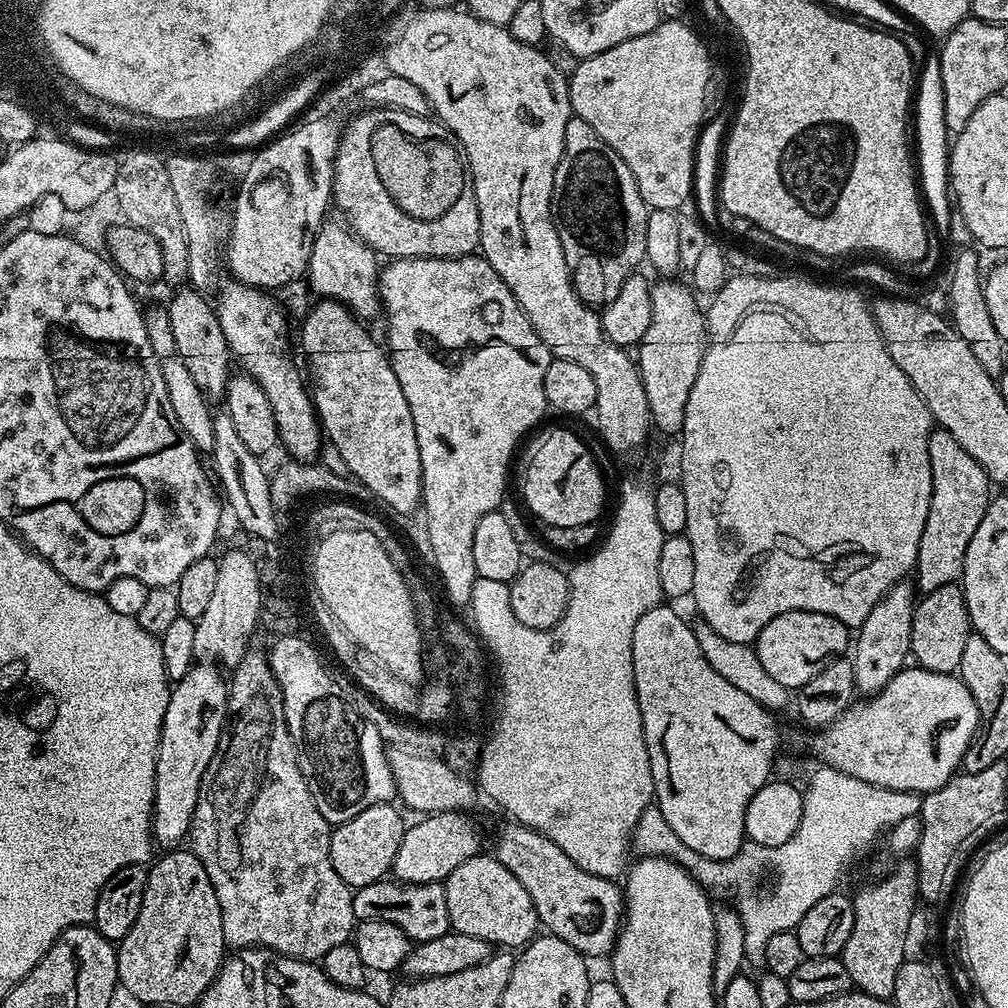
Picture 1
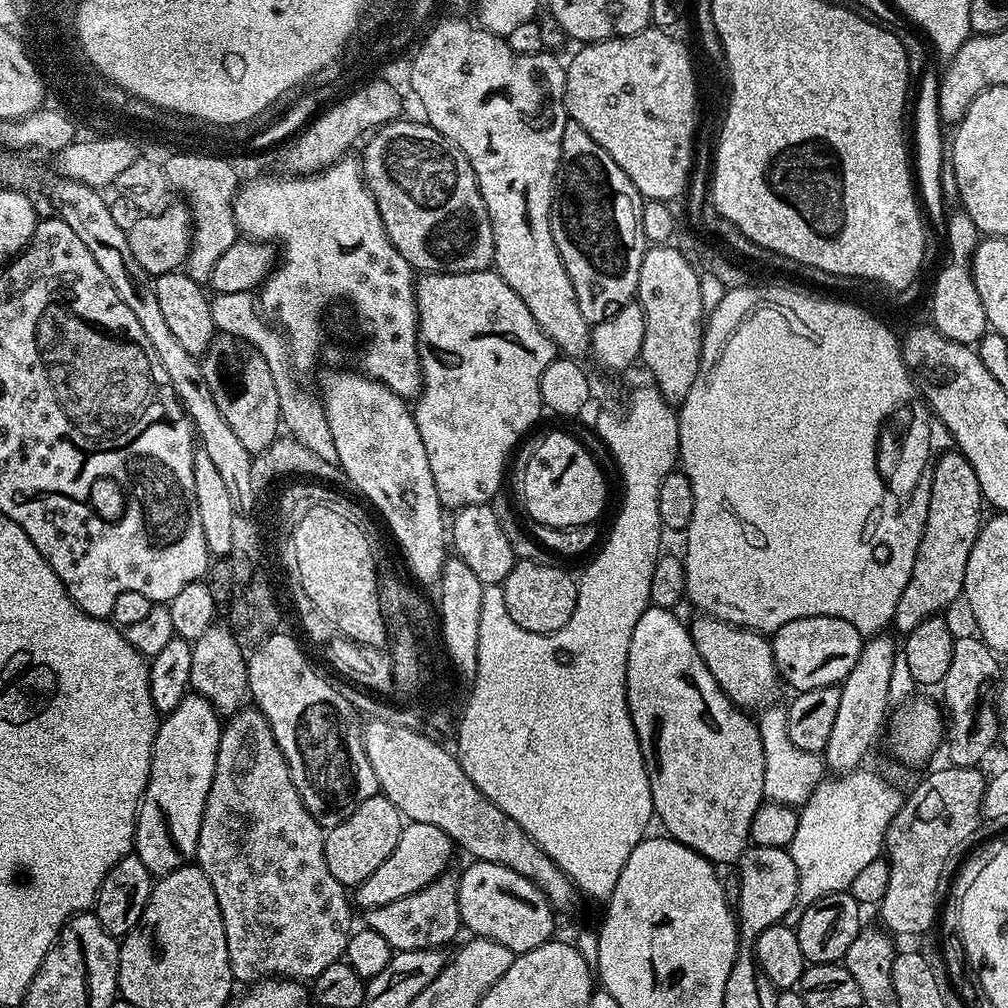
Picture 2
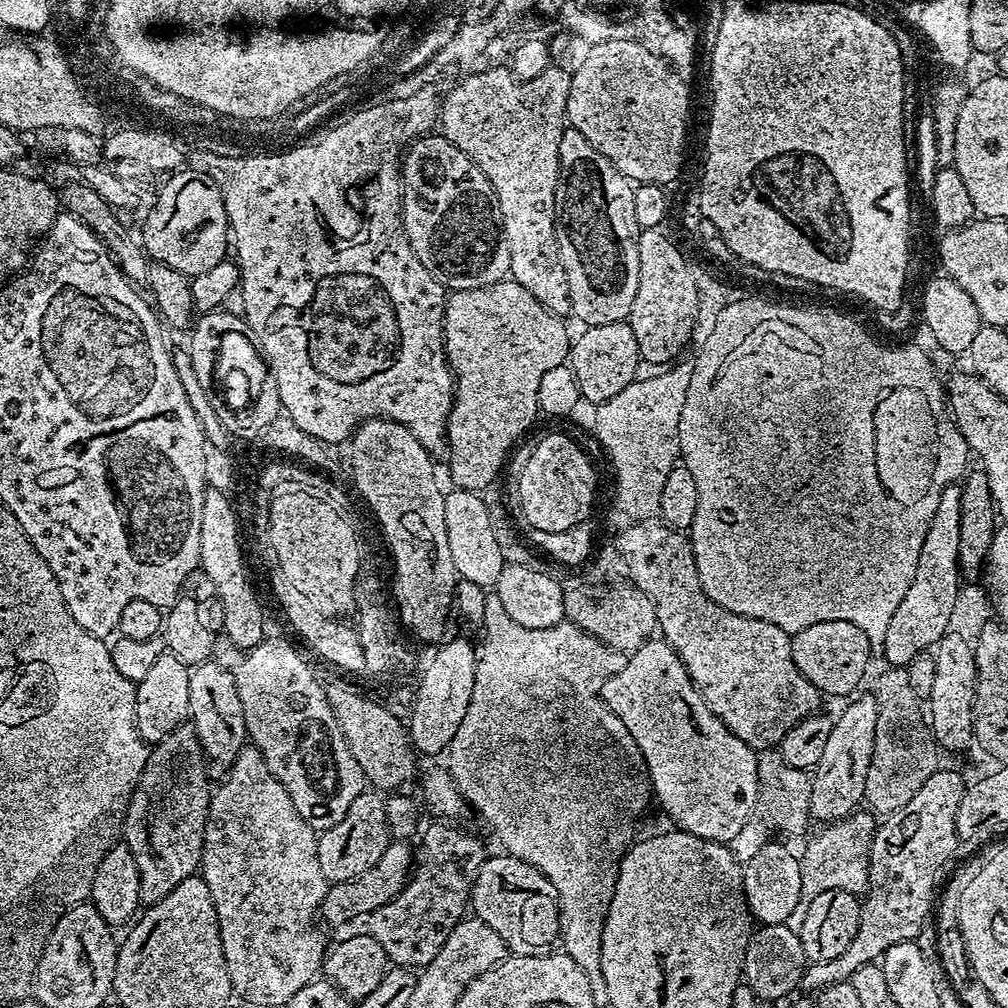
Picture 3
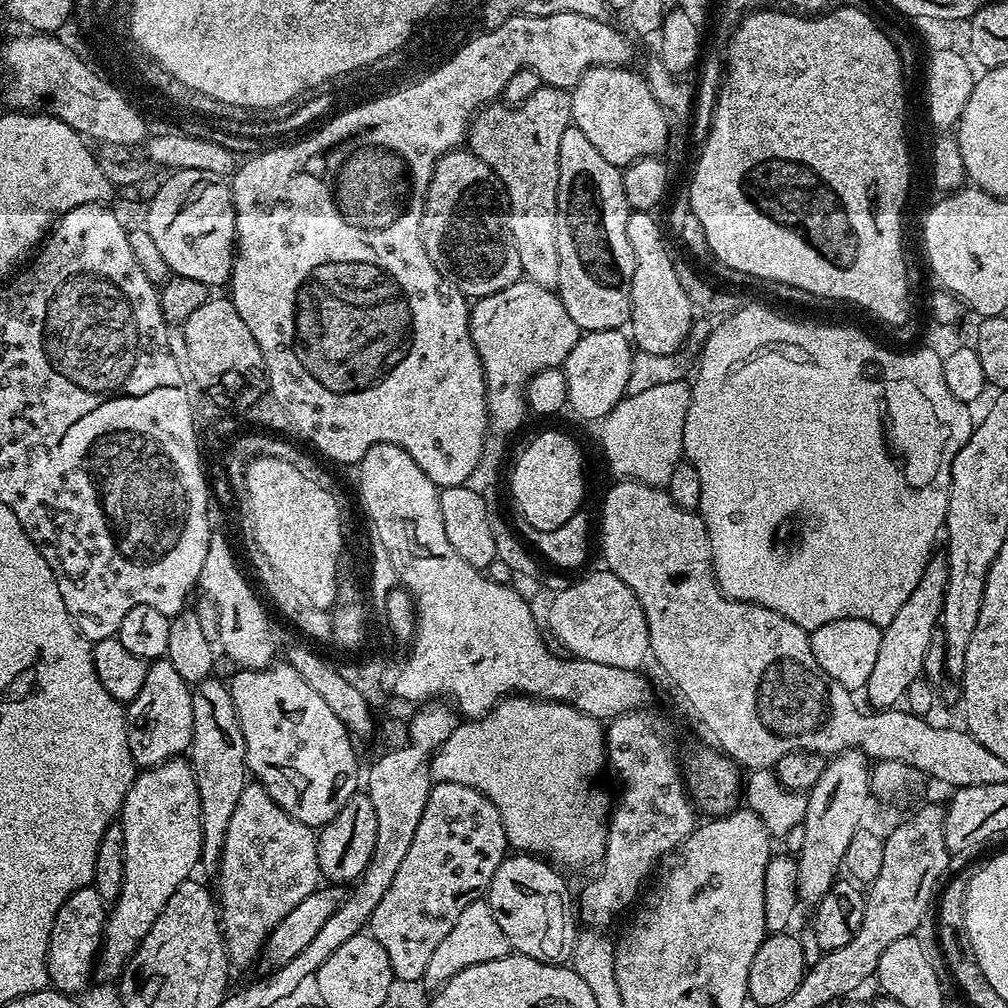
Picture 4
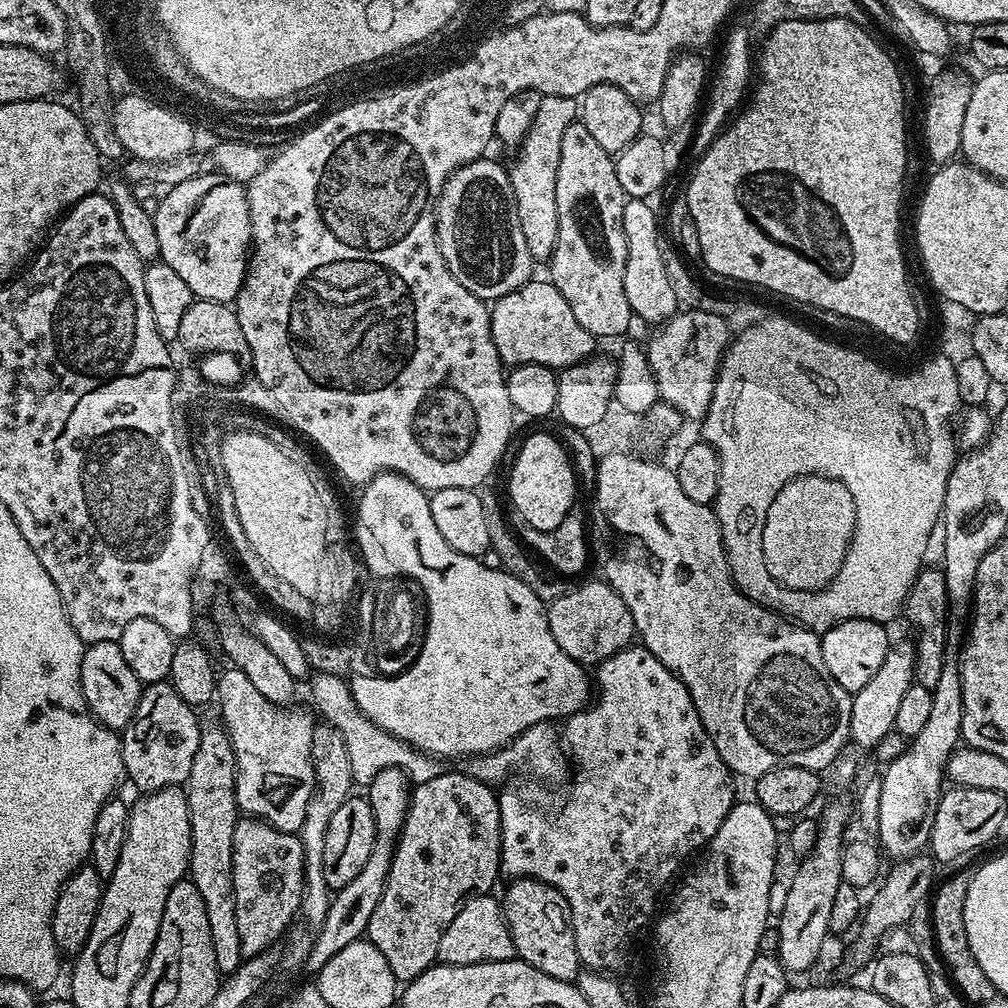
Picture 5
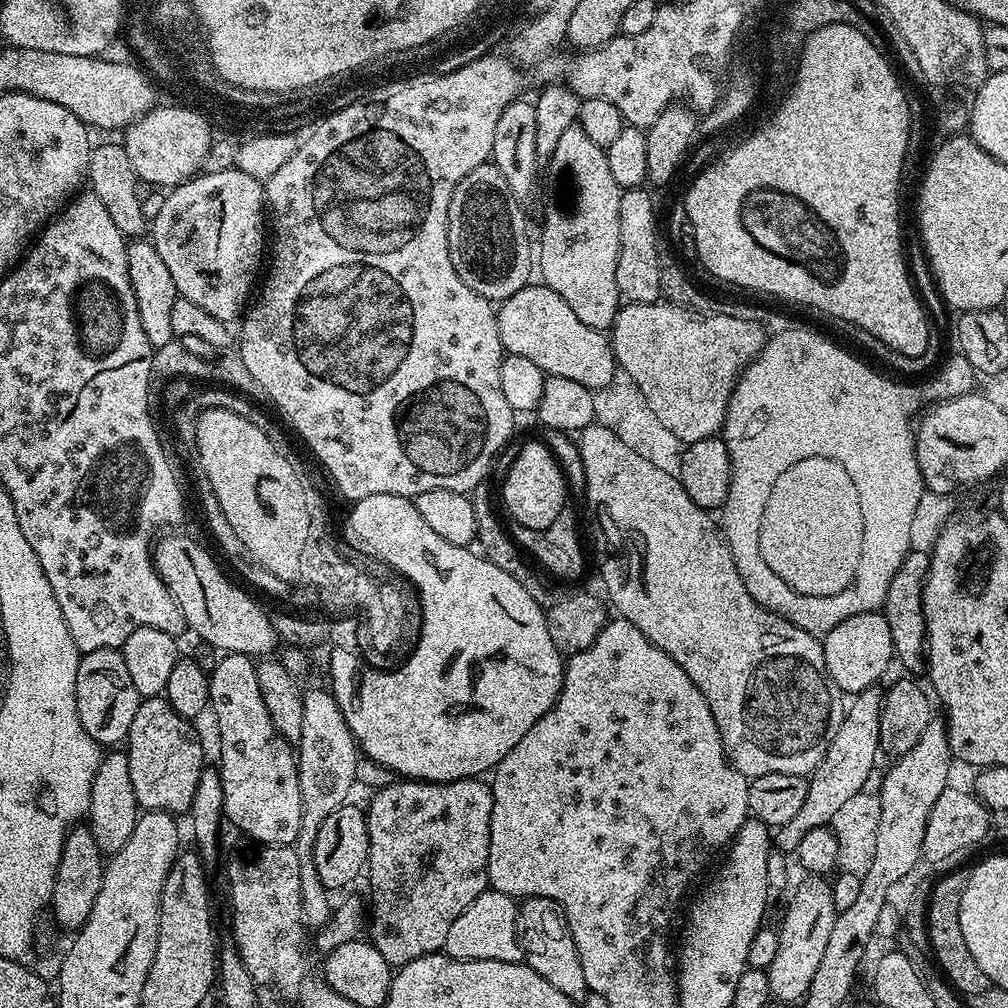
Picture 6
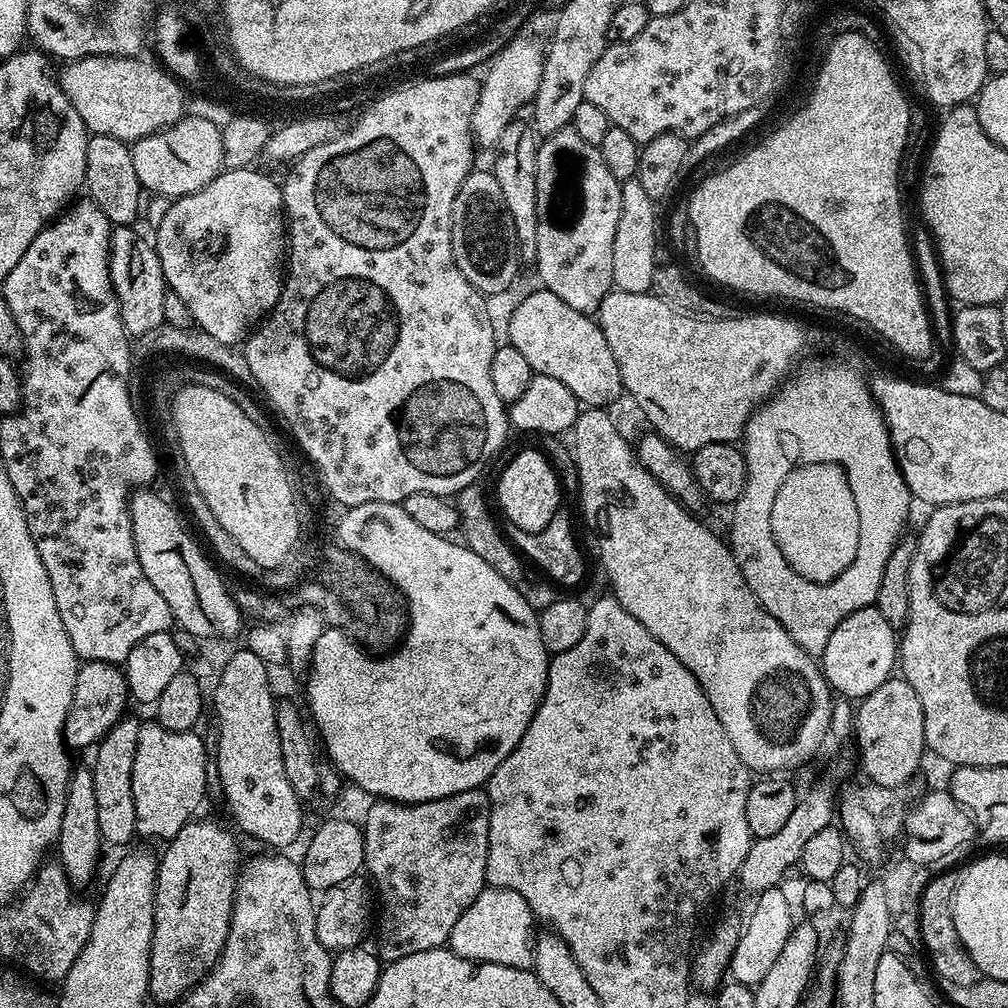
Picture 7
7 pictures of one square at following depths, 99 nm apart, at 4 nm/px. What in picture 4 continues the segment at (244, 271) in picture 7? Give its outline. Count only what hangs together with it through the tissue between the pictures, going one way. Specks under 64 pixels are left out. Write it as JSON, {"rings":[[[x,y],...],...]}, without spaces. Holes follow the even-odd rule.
{"rings":[[[202,170],[173,171],[172,176],[150,197],[149,220],[146,229],[165,258],[169,269],[185,281],[194,284],[229,283],[232,274],[232,261],[236,250],[236,211],[232,205],[232,189],[227,183]]]}

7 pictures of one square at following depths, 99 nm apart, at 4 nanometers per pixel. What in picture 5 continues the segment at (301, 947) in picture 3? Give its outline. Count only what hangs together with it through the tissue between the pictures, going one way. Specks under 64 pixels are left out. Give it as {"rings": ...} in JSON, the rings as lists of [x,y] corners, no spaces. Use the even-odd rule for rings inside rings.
{"rings":[[[240,818],[234,826],[232,861],[234,862],[234,906],[238,914],[238,935],[242,941],[242,954],[245,958],[257,956],[260,952],[269,951],[275,945],[272,943],[280,935],[281,939],[297,919],[304,885],[304,847],[299,835],[278,830],[273,824],[268,824],[264,820]]]}

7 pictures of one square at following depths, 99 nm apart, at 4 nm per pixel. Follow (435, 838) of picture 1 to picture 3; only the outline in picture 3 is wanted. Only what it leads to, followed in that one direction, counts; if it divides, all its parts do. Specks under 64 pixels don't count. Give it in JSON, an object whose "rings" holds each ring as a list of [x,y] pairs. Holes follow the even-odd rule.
{"rings":[[[408,842],[389,843],[386,854],[366,870],[366,874],[358,874],[358,878],[350,878],[346,882],[338,882],[329,887],[324,896],[324,901],[320,904],[318,913],[319,919],[325,925],[328,924],[348,924],[351,920],[366,918],[378,906],[386,906],[390,898],[394,898],[408,884],[408,877],[412,874],[414,867],[414,848]]]}

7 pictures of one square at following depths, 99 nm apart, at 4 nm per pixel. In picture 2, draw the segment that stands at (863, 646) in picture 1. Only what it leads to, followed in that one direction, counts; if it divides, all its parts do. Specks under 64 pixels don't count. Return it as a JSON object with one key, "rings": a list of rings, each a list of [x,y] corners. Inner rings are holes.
{"rings":[[[888,634],[865,639],[862,654],[858,654],[858,662],[854,662],[854,670],[850,670],[843,684],[839,685],[838,718],[834,718],[830,742],[822,753],[825,765],[833,773],[857,771],[863,765],[860,763],[864,755],[871,750],[880,727],[885,727],[890,716],[890,674],[893,673],[897,651],[897,641],[895,644]]]}

